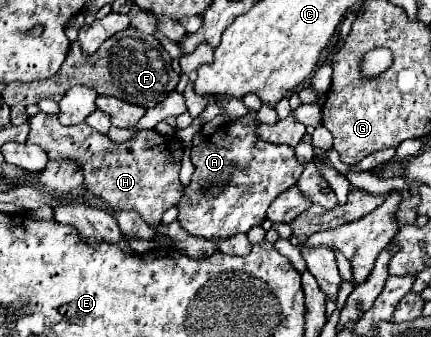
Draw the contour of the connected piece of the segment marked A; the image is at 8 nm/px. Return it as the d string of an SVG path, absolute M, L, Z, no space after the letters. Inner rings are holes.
M248 110L246 116L232 122L232 130L220 130L202 144L192 146L194 174L176 206L176 220L188 234L222 242L240 232L248 232L252 226L262 224L272 200L300 178L304 168L296 160L294 150L260 140L256 136L258 126L256 112Z

